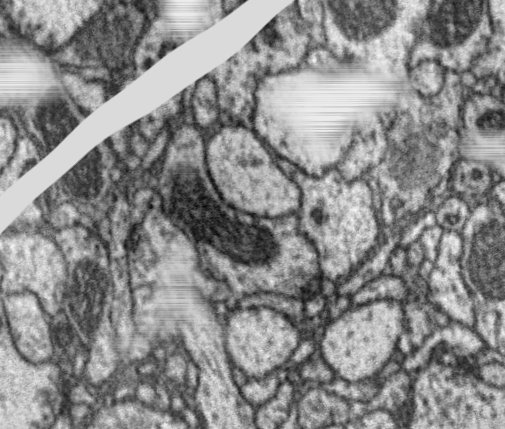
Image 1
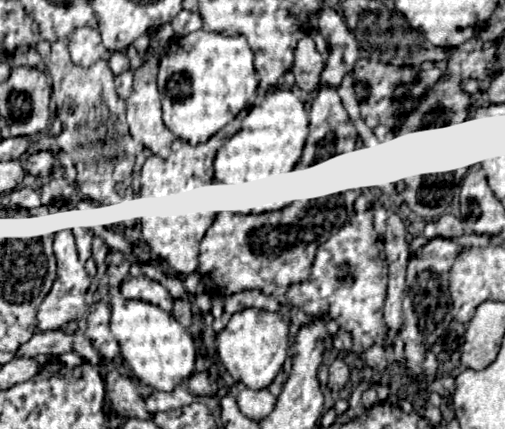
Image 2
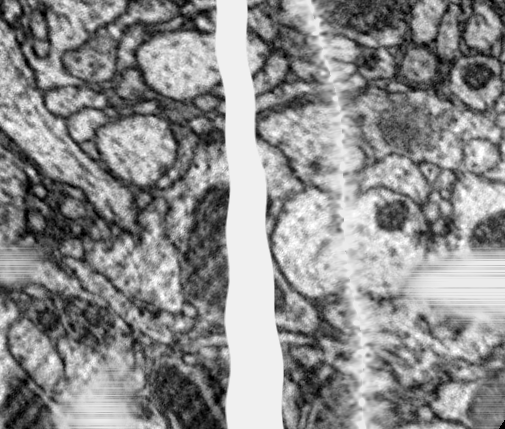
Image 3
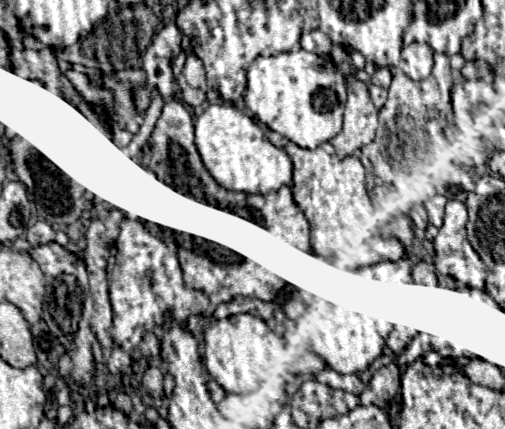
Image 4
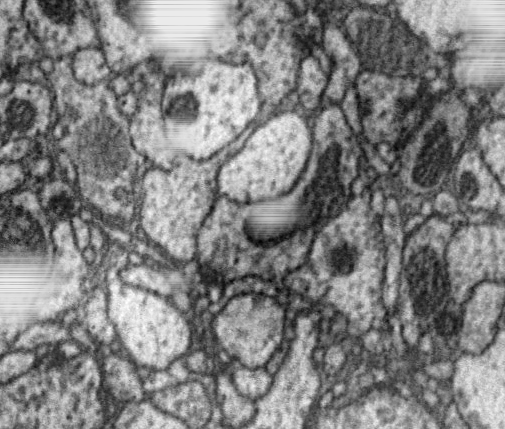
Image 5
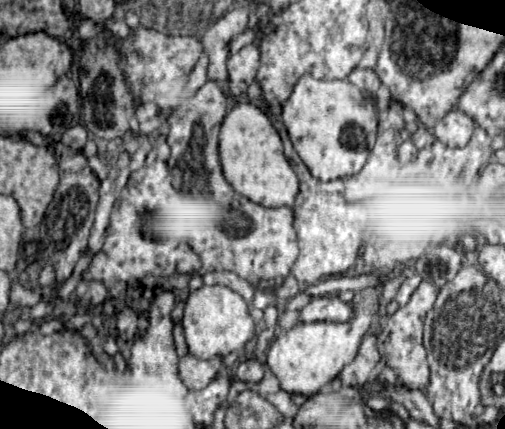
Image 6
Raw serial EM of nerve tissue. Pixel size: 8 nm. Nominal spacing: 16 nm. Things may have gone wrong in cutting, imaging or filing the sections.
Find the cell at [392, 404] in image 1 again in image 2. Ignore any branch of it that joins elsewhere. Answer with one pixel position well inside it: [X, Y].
[121, 393]

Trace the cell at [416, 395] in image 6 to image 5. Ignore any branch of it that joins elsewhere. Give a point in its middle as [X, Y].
[35, 334]

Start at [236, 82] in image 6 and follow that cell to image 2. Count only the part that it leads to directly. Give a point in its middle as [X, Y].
[309, 62]

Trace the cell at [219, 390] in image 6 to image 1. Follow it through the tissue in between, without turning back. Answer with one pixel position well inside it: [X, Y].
[270, 418]

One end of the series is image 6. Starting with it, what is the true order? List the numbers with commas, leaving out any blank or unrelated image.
6, 5, 2, 4, 3, 1

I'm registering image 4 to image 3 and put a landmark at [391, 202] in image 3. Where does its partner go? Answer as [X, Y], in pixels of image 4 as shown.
[334, 110]

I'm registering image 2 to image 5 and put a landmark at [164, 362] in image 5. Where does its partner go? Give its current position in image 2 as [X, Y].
[168, 383]

